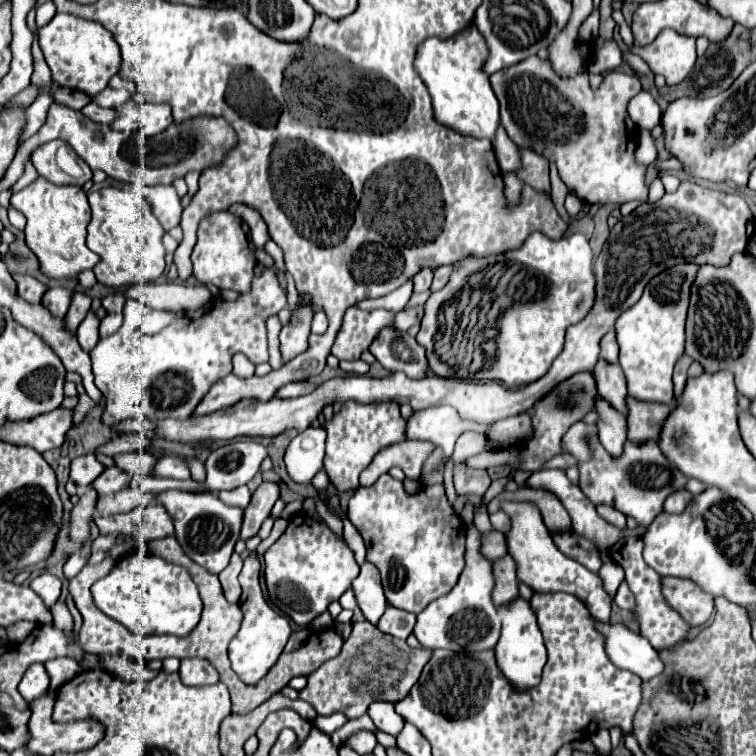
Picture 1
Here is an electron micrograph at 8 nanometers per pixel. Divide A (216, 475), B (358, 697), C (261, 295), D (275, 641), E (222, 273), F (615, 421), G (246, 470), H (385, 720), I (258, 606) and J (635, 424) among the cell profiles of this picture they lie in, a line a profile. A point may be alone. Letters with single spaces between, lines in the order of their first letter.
A G
B
C
D I
E
F
H
J

